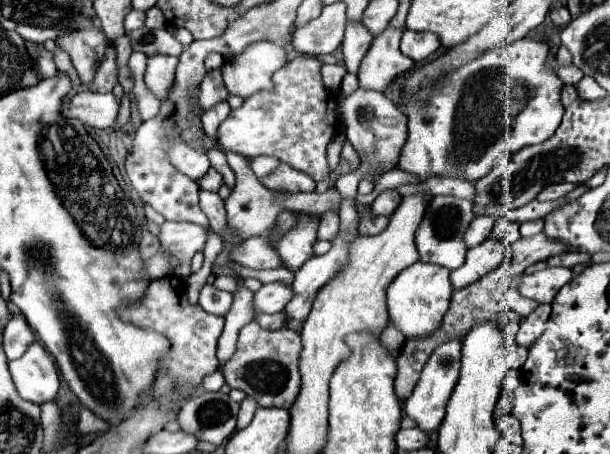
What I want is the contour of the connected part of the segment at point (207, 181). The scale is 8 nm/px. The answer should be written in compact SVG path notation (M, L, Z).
M209 168L209 172L197 182L201 188L205 188L205 190L219 190L219 186L223 184L223 176L215 170L215 168Z

